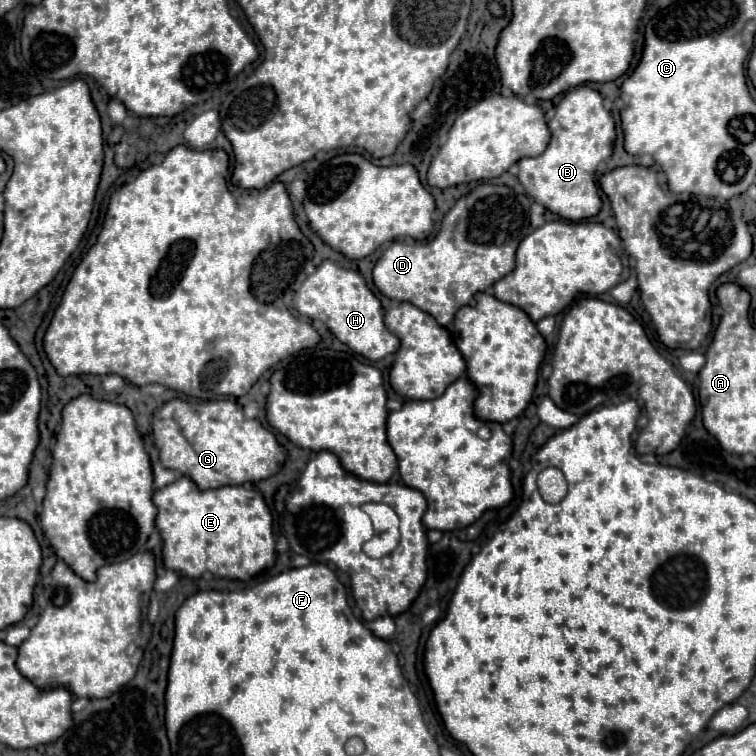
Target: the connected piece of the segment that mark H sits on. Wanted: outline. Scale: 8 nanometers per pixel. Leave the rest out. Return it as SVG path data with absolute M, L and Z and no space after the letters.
M324 260L314 274L310 274L298 288L292 306L306 318L322 320L328 324L332 334L348 344L354 352L368 360L382 360L386 354L398 350L400 340L384 326L384 314L380 300L370 292L366 280L358 270L342 268L332 260Z

